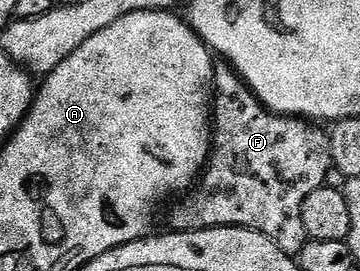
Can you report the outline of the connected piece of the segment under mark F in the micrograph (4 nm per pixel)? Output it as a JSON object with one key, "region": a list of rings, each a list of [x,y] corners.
{"region":[[[225,63],[215,64],[210,159],[200,180],[171,211],[169,228],[189,231],[235,225],[241,229],[255,229],[257,233],[263,233],[276,242],[285,253],[296,255],[307,242],[302,204],[308,195],[312,195],[312,191],[323,188],[325,175],[331,165],[330,134],[321,124],[273,113],[262,106],[258,96],[242,82],[242,77],[235,69]]]}

